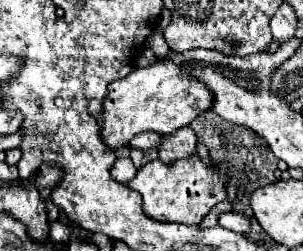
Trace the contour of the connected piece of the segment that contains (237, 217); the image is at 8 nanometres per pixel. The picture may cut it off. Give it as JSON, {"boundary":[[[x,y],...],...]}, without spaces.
{"boundary":[[[236,211],[220,213],[220,215],[218,215],[218,225],[226,227],[226,229],[232,229],[232,231],[236,231],[236,233],[244,233],[244,235],[250,233],[248,217],[244,217],[242,213],[236,213]]]}

